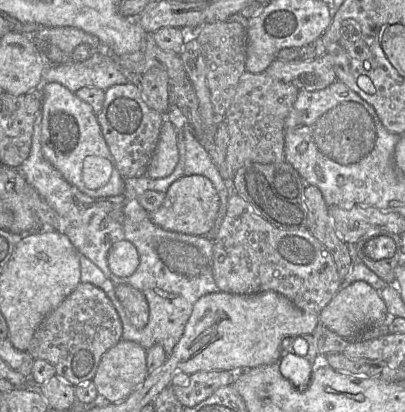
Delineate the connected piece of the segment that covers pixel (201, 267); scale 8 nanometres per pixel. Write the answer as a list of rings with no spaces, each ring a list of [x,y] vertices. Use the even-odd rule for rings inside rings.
[[[42,105],[35,114],[31,149],[19,166],[27,183],[57,213],[57,230],[65,234],[80,257],[80,281],[90,283],[105,292],[122,323],[122,340],[132,341],[145,350],[155,344],[163,346],[169,356],[183,335],[195,303],[204,295],[219,292],[213,276],[213,240],[203,236],[171,232],[155,225],[137,201],[137,196],[148,191],[165,193],[169,186],[184,176],[185,149],[178,132],[179,160],[174,171],[165,178],[153,179],[146,174],[127,178],[120,196],[96,199],[68,183],[61,173],[43,156],[40,136]],[[119,241],[129,241],[137,249],[139,265],[128,277],[118,277],[108,266],[108,252]],[[126,284],[143,293],[149,307],[149,319],[142,329],[135,328],[126,316],[116,296],[116,286]]]

